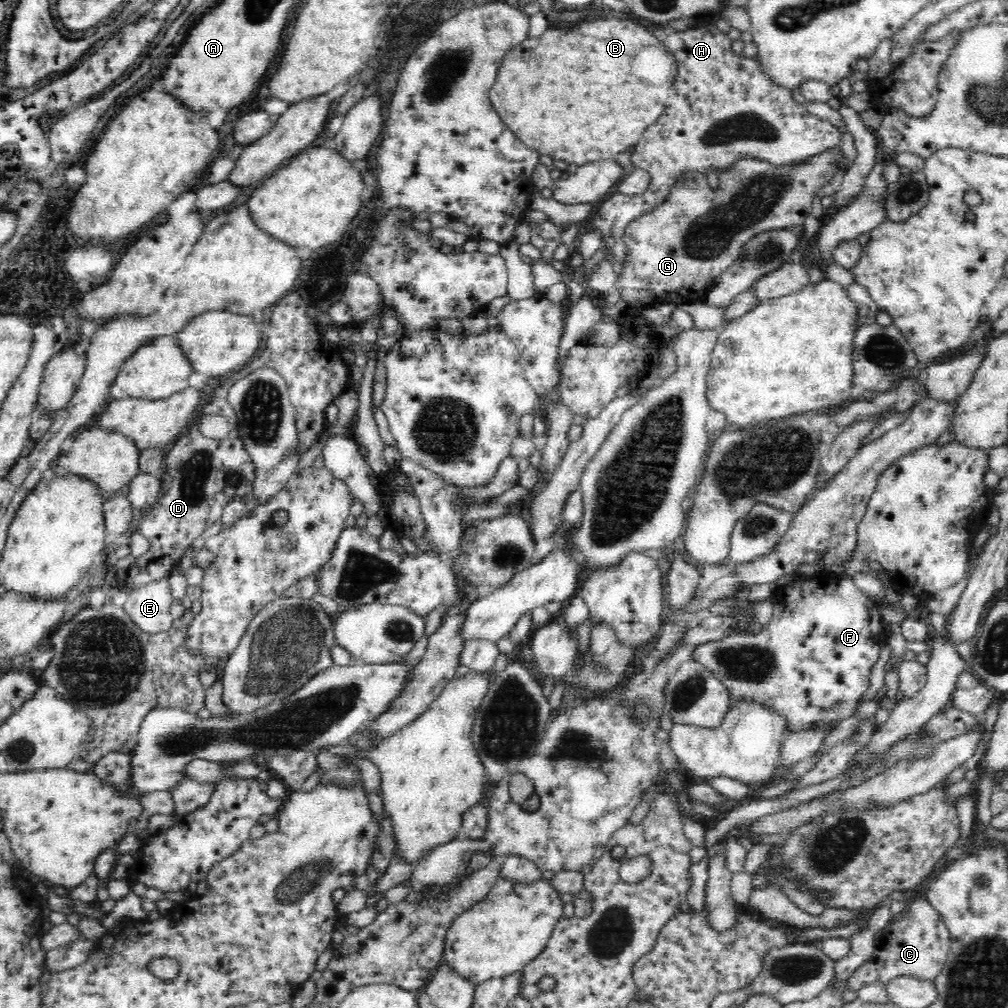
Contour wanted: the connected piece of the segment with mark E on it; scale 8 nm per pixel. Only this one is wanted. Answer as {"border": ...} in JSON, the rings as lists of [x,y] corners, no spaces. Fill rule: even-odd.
{"border":[[[168,577],[130,590],[123,605],[125,615],[135,627],[146,634],[156,634],[168,630],[174,618],[170,608],[178,603],[170,591]]]}

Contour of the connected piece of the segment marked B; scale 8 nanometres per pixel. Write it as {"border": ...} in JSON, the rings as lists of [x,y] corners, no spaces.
{"border":[[[596,20],[588,24],[580,24],[572,30],[548,30],[540,38],[528,38],[514,46],[509,53],[504,55],[494,84],[489,90],[489,101],[494,113],[506,125],[506,128],[526,147],[535,150],[539,155],[548,154],[556,160],[564,160],[568,164],[588,164],[598,160],[615,159],[616,156],[626,152],[638,144],[648,131],[663,116],[665,103],[668,102],[672,84],[677,75],[677,64],[670,51],[652,36],[644,26],[638,26],[630,20]]]}

